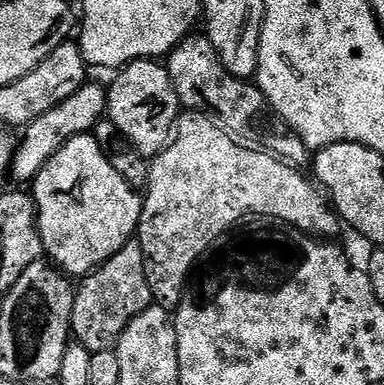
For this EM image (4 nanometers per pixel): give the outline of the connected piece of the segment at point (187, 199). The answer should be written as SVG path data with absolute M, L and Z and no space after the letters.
M185 111L180 119L176 122L176 130L172 137L171 144L151 161L148 170L148 187L142 196L142 207L140 209L140 227L138 229L138 239L142 246L142 254L146 262L146 278L152 291L153 301L161 308L175 310L179 308L180 301L184 299L184 289L188 283L188 275L193 272L196 263L200 261L205 250L214 243L219 236L223 236L235 229L241 223L243 216L252 215L252 218L267 218L272 222L279 222L281 225L296 228L299 232L306 232L313 238L332 238L342 229L342 221L336 214L336 209L332 207L329 197L311 179L304 177L305 173L299 168L292 168L289 164L284 163L276 157L266 154L265 152L255 152L242 144L237 144L215 120L208 116L203 116L200 112Z

